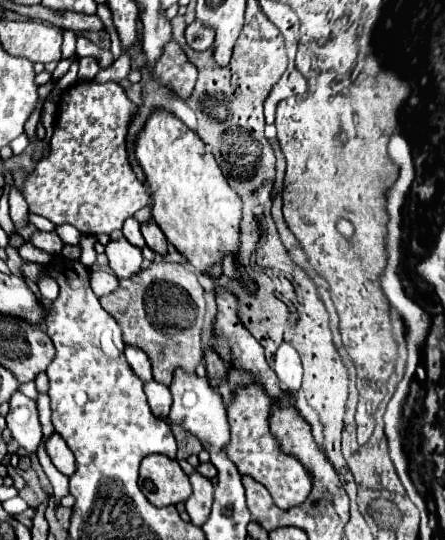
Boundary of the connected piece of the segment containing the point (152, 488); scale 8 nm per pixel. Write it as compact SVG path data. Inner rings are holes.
M147 455L141 461L139 489L155 507L177 505L191 495L189 477L175 459L165 455Z

